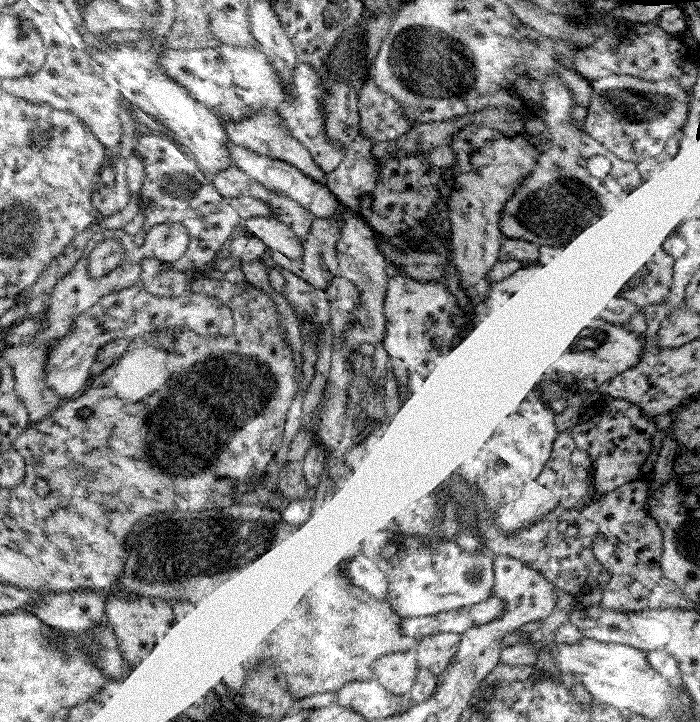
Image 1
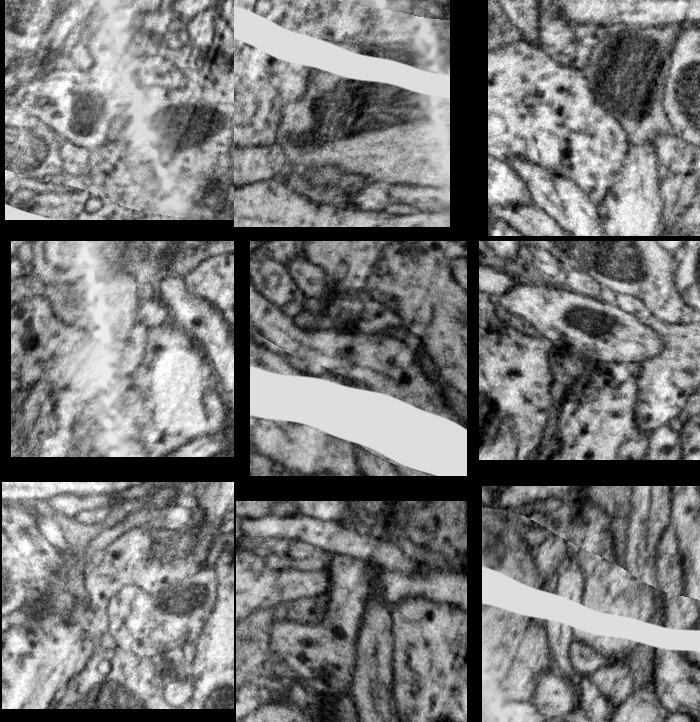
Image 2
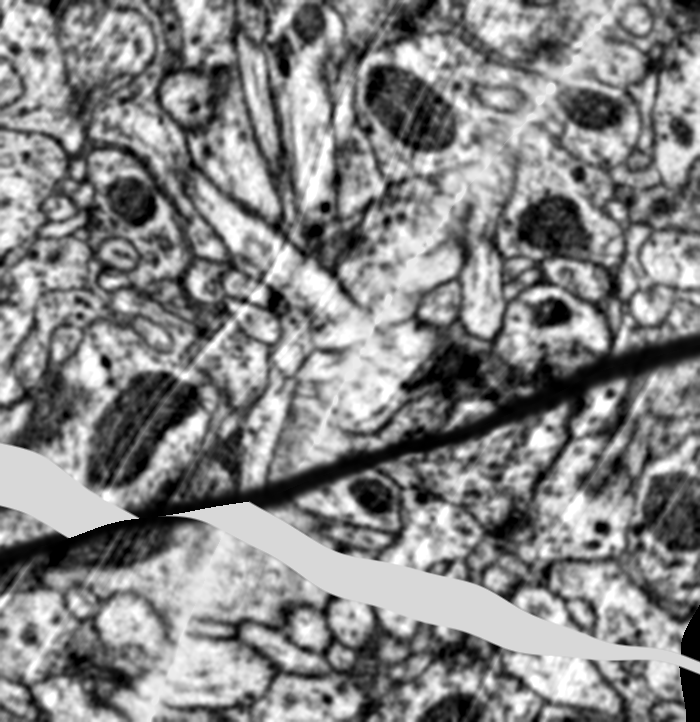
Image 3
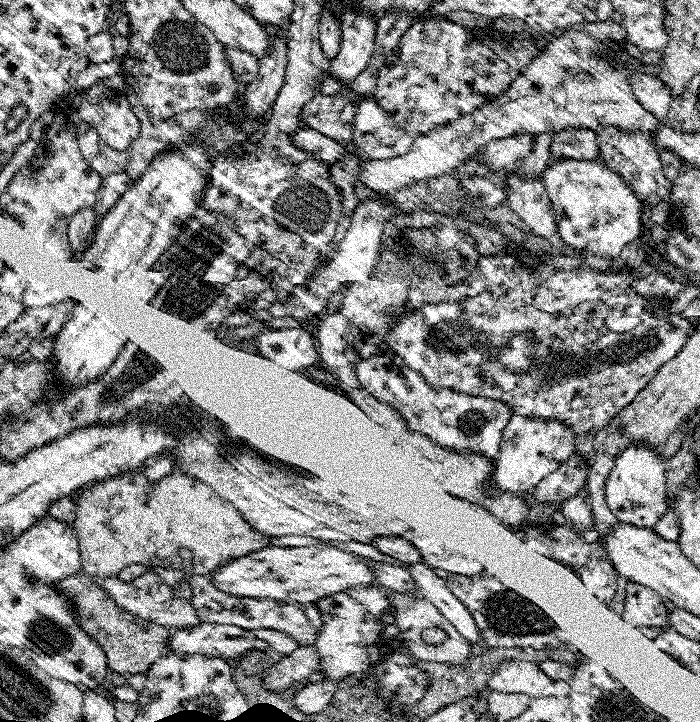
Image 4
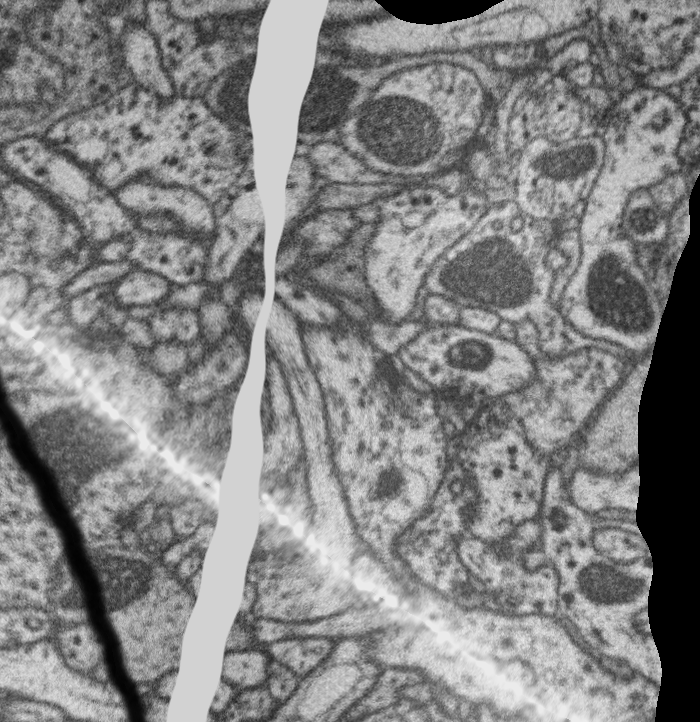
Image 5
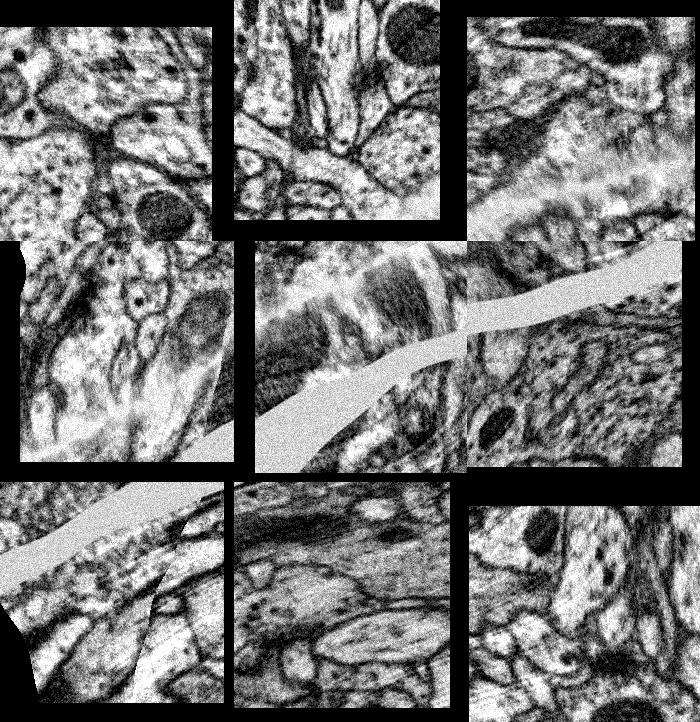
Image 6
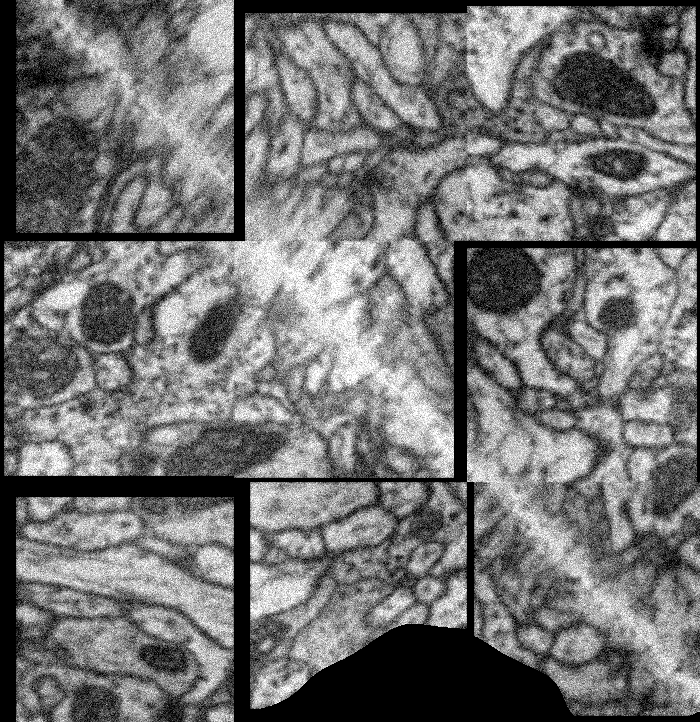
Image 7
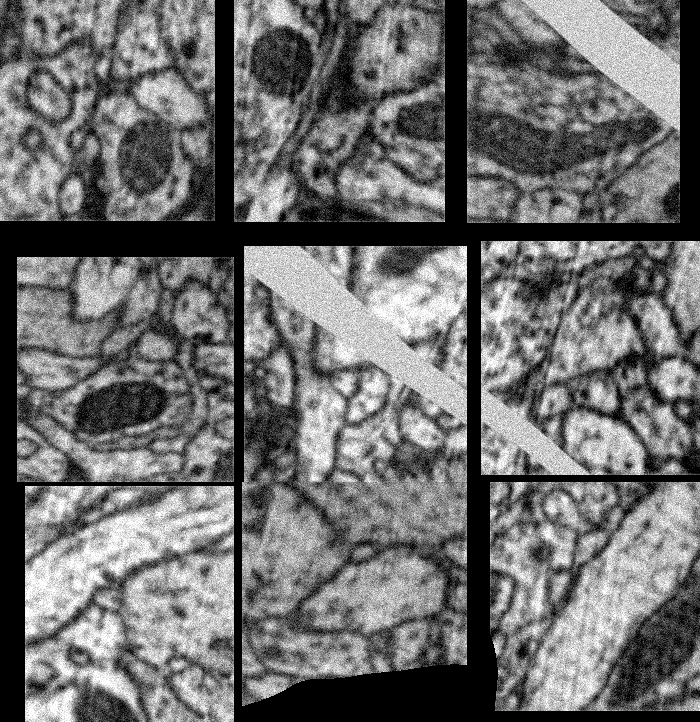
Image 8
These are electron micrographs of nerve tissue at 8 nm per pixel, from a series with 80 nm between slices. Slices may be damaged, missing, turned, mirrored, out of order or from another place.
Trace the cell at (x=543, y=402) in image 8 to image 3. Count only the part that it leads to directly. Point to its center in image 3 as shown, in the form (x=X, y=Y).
(x=442, y=305)

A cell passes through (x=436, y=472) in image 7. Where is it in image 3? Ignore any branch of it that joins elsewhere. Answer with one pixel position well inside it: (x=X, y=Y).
(x=353, y=620)

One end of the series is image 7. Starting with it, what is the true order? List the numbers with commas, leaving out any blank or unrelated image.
7, 2, 5, 1, 3, 6, 4, 8

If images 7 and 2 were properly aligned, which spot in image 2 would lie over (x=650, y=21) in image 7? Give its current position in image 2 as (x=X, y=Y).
(x=174, y=644)

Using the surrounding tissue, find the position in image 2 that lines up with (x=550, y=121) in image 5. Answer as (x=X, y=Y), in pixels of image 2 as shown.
(x=142, y=564)

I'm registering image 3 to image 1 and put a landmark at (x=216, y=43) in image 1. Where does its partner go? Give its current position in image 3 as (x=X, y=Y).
(x=195, y=58)

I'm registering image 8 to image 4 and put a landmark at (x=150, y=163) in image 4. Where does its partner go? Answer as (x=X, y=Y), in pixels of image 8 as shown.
(x=630, y=525)

